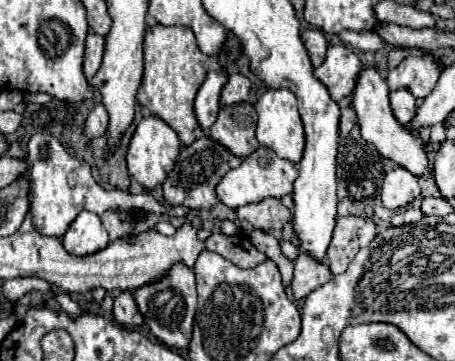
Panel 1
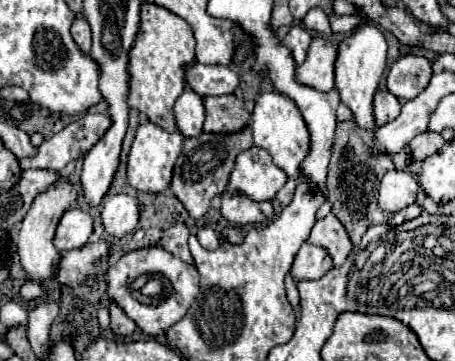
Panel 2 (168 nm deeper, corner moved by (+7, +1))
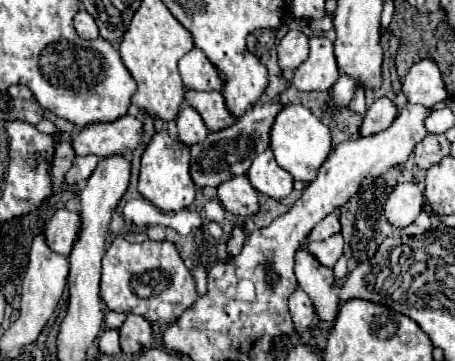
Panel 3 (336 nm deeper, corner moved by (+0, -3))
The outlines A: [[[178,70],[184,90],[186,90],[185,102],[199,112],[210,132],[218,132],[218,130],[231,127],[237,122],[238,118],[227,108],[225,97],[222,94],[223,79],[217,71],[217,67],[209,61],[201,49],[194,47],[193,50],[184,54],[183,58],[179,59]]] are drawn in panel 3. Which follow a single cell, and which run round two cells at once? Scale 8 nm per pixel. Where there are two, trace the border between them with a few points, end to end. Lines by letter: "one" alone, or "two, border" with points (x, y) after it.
A: two, border (186, 91), (188, 89), (197, 91), (213, 90), (221, 93)

